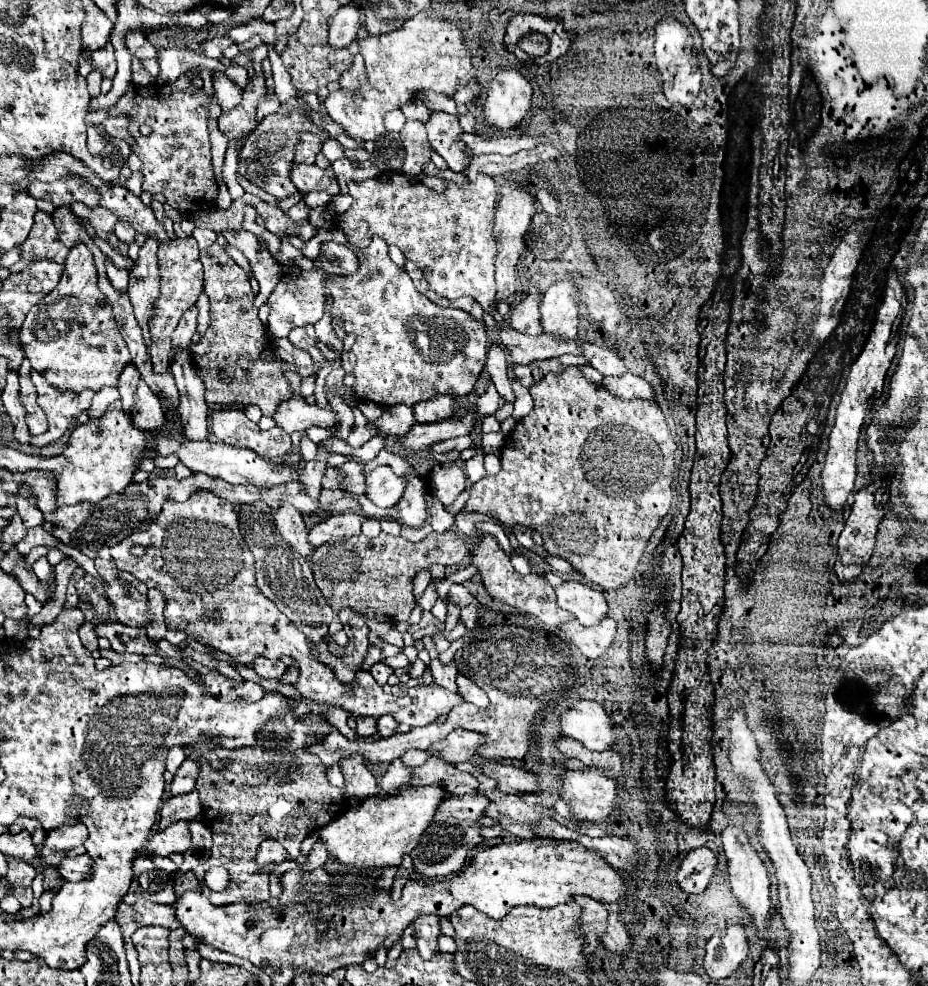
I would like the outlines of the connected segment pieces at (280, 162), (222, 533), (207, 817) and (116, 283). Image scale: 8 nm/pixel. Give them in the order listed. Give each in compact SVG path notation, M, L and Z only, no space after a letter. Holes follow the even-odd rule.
M291 97L289 101L281 103L281 109L273 115L267 115L259 127L253 131L253 135L249 135L245 139L245 145L241 149L241 155L239 155L239 175L241 177L253 177L253 173L249 173L245 169L247 161L251 159L259 159L261 163L267 165L267 173L255 173L255 185L265 189L267 193L275 195L277 199L283 199L283 197L289 197L293 193L297 192L297 188L290 180L291 163L293 163L293 157L295 157L295 147L297 147L297 141L303 133L313 133L317 137L329 137L329 133L321 127L317 127L313 121L311 121L311 115L307 113L307 109L311 109L307 105L307 101L303 97Z
M195 491L185 503L167 499L163 511L149 529L111 545L111 555L119 571L133 573L137 579L165 595L165 621L169 629L183 629L189 635L205 639L205 643L231 655L241 665L249 665L257 655L269 659L287 655L295 659L301 671L295 687L309 701L339 705L355 717L381 717L391 713L399 723L411 727L429 725L463 701L459 691L451 693L437 683L415 685L409 687L403 697L395 697L385 693L369 671L357 673L355 691L345 691L345 687L333 679L333 671L317 661L305 635L257 589L253 555L241 535L239 515L227 499L221 499L211 491ZM135 545L145 549L143 557L131 555Z
M299 749L297 753L297 763L293 765L299 767L295 769L289 767L291 757L277 757L277 767L259 769L251 763L251 757L237 761L237 757L233 755L233 761L219 773L215 773L205 759L193 759L201 763L197 791L203 805L203 823L213 833L213 853L201 869L195 869L195 875L201 883L201 891L213 905L235 901L259 903L269 899L269 873L257 871L255 863L257 848L263 839L271 837L281 841L289 857L295 859L301 855L301 843L309 833L321 829L325 823L329 823L329 819L335 819L343 809L347 809L345 791L333 787L327 781L327 767L323 765L323 761L315 754L303 752L303 749ZM213 865L221 865L231 873L231 885L221 893L213 893L203 883L203 873Z
M105 259L105 273L107 273L111 285L115 287L115 291L119 291L119 293L127 291L127 279L129 279L129 271L127 269L119 269L109 259Z

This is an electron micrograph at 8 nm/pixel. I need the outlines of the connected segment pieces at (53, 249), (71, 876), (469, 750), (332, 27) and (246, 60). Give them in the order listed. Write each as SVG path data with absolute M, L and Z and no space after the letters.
M37 211L33 229L31 229L29 237L25 239L25 243L21 245L23 259L25 261L53 259L53 261L61 263L63 261L61 249L63 249L63 243L57 239L57 229L53 225L51 215L43 213L43 211Z
M77 855L77 857L65 857L59 865L59 873L65 881L83 881L87 879L85 875L89 875L93 867L93 861L89 859L89 855Z
M455 729L449 737L435 743L427 753L449 759L449 763L463 763L463 761L471 761L477 755L477 747L483 741L485 741L483 735L477 731Z
M347 3L329 23L329 43L333 47L347 47L353 39L357 39L359 27L359 7L355 3Z
M241 51L235 59L233 59L233 65L241 65L241 67L246 67L248 70L248 82L250 82L254 77L253 69L253 59L249 55L249 51Z

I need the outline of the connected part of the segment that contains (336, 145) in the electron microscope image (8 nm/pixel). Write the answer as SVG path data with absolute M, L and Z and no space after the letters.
M329 139L327 143L323 143L321 153L323 153L329 161L337 161L337 159L343 159L343 157L345 157L343 145L341 145L337 139Z

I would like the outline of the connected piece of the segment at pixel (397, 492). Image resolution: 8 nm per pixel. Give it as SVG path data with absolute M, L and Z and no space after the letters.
M389 465L377 467L367 475L367 497L377 507L391 507L395 505L401 495L405 493L407 479L405 475L395 475Z

